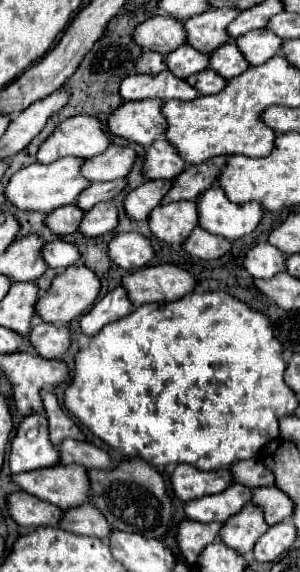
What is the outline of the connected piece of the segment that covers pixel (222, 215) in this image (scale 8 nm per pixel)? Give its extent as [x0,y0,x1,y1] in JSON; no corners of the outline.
[196,186,262,242]

